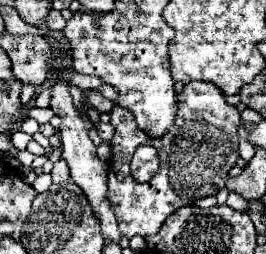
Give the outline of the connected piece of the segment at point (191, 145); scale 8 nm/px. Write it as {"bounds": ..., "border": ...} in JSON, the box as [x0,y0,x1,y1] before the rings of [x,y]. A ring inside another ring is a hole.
{"bounds":[108,82,242,236],"border":[[[190,82],[184,84],[178,92],[178,118],[164,132],[162,138],[146,136],[134,116],[126,108],[114,108],[110,114],[110,124],[114,126],[112,160],[114,164],[108,170],[108,200],[114,208],[118,228],[122,236],[150,236],[158,232],[162,222],[180,206],[194,204],[194,200],[204,196],[214,196],[224,188],[228,172],[236,166],[238,160],[238,126],[242,124],[240,112],[236,106],[230,106],[224,100],[224,94],[218,92],[212,84]],[[140,144],[152,144],[160,156],[160,170],[148,184],[136,184],[130,176],[130,156]]]}

